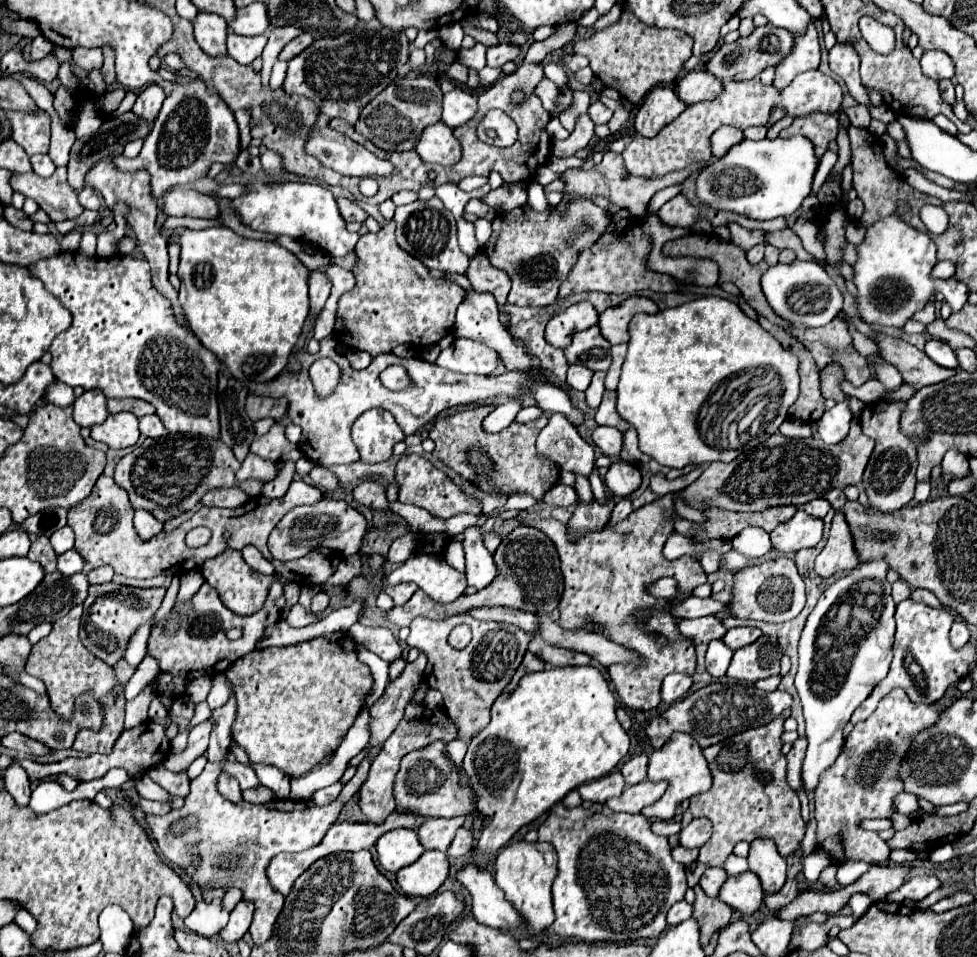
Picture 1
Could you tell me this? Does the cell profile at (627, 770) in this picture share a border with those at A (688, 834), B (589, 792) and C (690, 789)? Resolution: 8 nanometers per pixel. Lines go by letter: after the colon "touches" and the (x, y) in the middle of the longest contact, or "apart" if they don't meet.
A: apart
B: touches (623, 777)
C: touches (646, 768)

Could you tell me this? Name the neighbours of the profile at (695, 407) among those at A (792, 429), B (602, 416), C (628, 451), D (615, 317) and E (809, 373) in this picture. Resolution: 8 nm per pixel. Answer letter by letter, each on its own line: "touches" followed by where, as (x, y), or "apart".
A: touches (781, 423)
B: touches (617, 411)
C: touches (638, 444)
D: touches (634, 316)
E: touches (778, 342)

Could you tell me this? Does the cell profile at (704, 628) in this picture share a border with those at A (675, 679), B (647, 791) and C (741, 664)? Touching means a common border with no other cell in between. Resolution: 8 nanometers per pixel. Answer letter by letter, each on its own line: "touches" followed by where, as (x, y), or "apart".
A: apart
B: apart
C: apart

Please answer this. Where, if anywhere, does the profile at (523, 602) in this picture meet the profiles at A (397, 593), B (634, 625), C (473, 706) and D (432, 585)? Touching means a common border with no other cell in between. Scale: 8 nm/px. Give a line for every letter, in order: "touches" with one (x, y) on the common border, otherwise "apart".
A: touches (408, 600)
B: touches (555, 550)
C: touches (436, 619)
D: touches (435, 600)

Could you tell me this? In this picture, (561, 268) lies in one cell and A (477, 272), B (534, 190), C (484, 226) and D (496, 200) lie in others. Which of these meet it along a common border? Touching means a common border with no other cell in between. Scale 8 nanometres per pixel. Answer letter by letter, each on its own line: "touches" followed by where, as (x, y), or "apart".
A: touches (500, 269)
B: touches (536, 210)
C: touches (489, 235)
D: touches (512, 208)

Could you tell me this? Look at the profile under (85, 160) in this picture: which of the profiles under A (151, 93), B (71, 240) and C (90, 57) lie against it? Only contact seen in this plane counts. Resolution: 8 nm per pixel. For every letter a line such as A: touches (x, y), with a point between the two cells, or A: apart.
A: touches (140, 118)
B: apart
C: apart

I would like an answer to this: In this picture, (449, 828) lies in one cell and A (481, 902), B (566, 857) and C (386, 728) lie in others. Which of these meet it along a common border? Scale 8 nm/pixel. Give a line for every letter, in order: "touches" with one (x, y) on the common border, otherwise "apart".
A: apart
B: apart
C: apart

